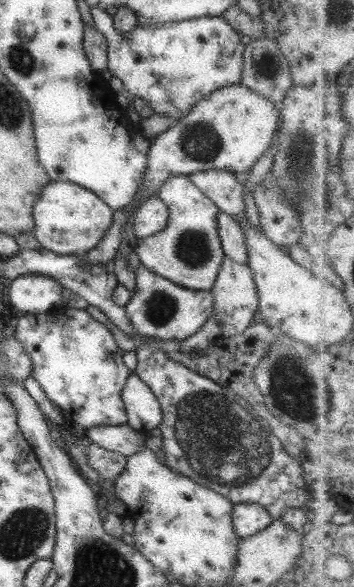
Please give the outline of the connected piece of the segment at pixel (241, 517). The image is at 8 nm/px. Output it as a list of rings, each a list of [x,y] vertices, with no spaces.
[[[235,503],[231,512],[231,523],[240,538],[249,537],[272,522],[272,517],[257,503]]]

